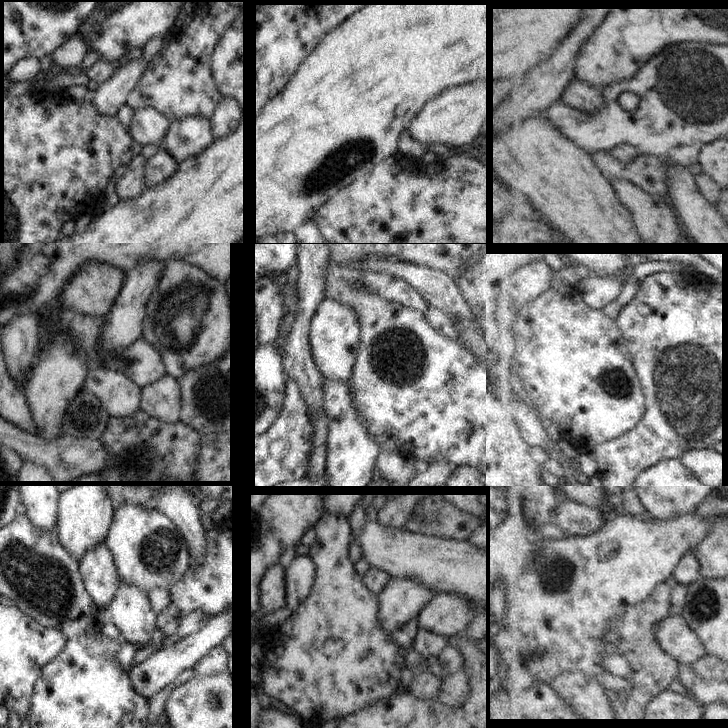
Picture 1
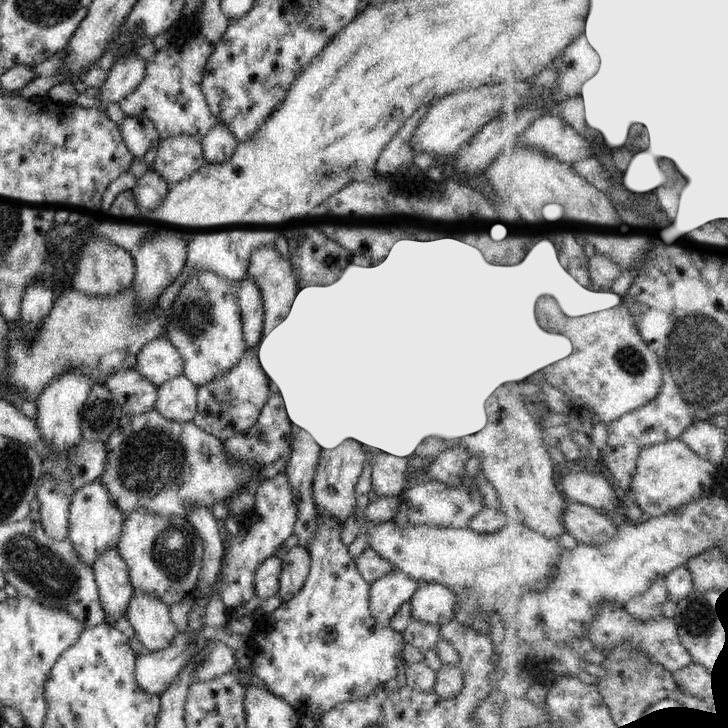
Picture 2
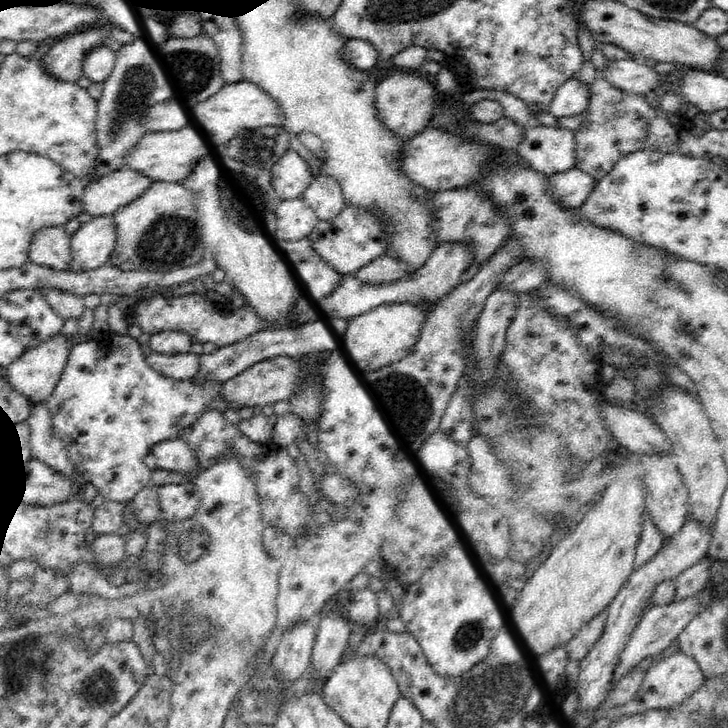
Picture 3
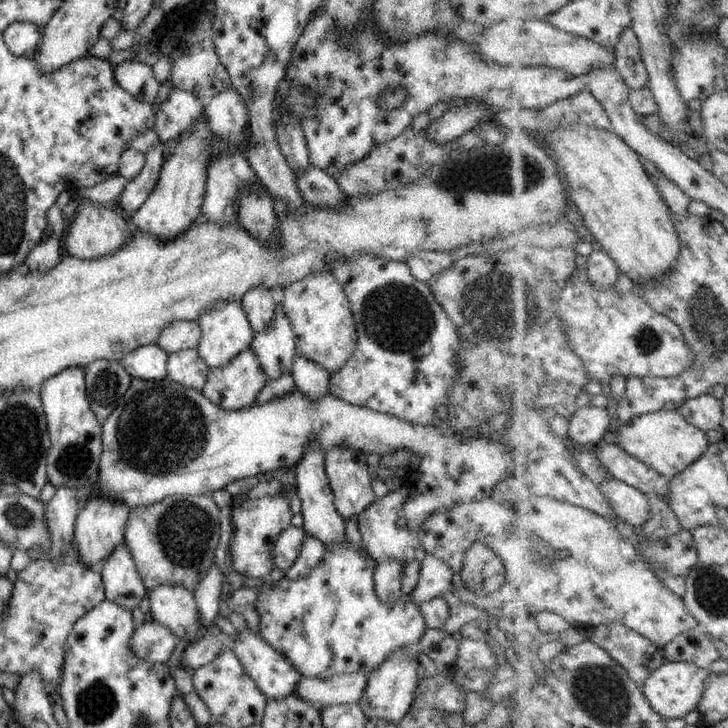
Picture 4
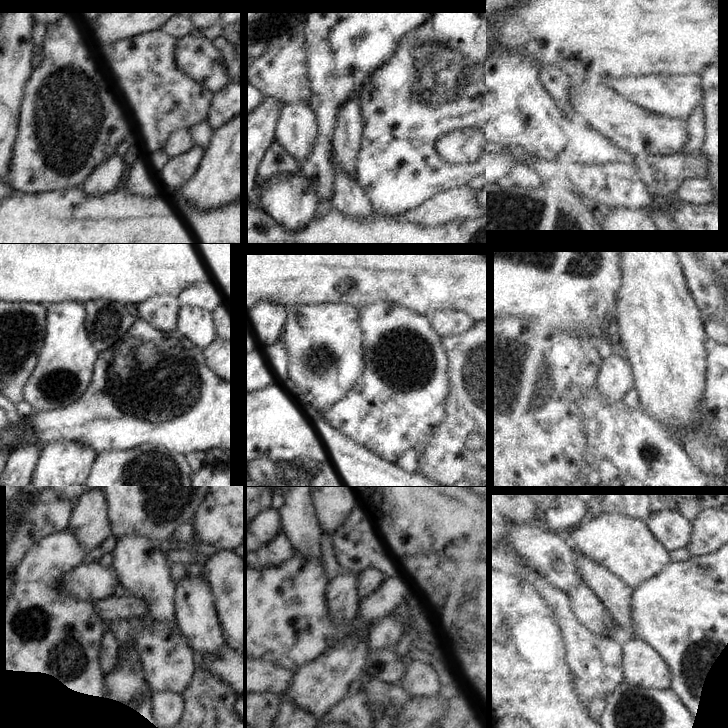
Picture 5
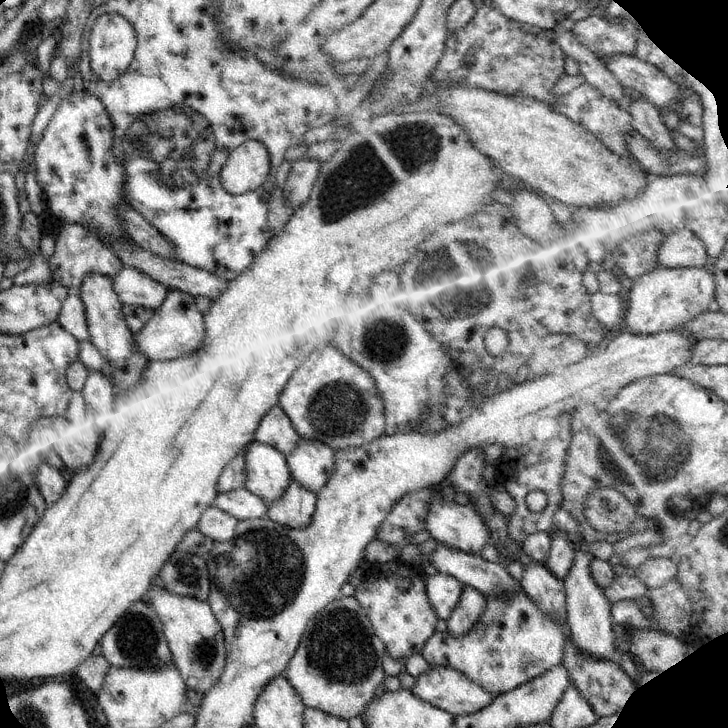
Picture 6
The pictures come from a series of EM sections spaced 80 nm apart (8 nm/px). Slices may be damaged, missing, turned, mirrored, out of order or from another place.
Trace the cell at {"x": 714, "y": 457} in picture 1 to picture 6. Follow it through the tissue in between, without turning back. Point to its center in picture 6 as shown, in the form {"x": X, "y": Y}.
{"x": 685, "y": 247}

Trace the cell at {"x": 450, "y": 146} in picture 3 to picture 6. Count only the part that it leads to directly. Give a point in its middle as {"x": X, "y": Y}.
{"x": 108, "y": 333}

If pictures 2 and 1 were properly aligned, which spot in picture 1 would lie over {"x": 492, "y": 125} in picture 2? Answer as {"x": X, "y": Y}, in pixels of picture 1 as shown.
{"x": 501, "y": 115}

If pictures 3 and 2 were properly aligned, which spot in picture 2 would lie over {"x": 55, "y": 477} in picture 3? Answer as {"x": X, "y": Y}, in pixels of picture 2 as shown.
{"x": 371, "y": 722}

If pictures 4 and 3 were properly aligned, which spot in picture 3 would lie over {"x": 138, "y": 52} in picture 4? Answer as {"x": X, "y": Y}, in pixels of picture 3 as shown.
{"x": 598, "y": 89}

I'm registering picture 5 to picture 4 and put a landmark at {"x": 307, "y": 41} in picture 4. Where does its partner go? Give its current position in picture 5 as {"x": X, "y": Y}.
{"x": 395, "y": 69}

